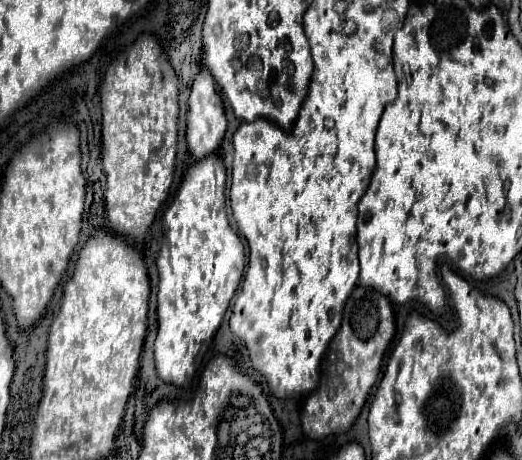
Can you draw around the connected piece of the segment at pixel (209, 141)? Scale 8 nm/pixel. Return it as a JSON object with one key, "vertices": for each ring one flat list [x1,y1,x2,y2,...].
{"vertices":[[200,69,192,81,192,93,188,99,188,131,186,131,186,143,194,159,202,159,214,151,218,151,222,139,226,133,226,115,224,115,224,103,218,93,214,77,206,69]]}

